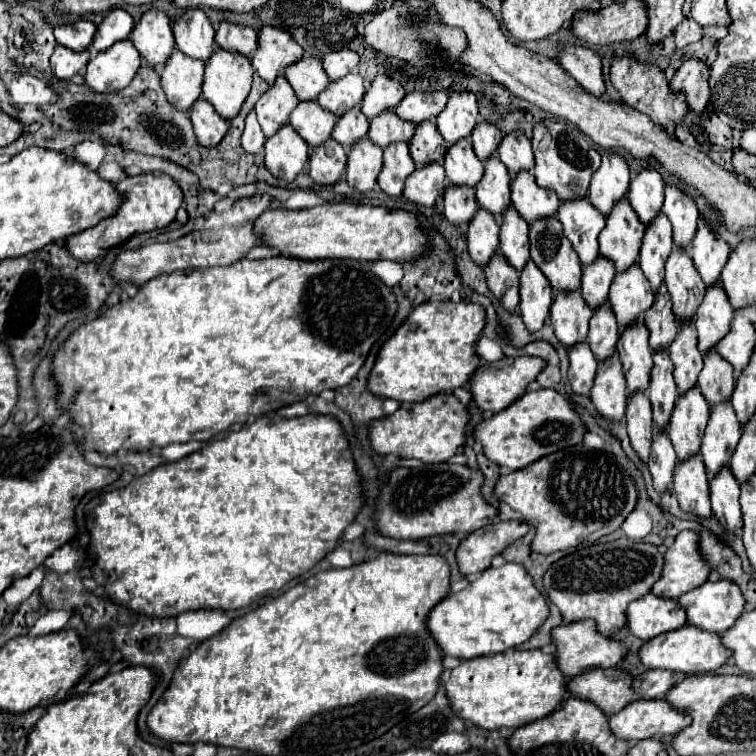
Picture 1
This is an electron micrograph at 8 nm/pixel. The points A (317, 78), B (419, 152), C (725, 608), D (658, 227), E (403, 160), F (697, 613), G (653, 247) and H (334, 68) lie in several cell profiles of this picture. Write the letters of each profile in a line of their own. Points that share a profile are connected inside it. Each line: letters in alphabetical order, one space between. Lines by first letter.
A
B
C F
D G
E
H

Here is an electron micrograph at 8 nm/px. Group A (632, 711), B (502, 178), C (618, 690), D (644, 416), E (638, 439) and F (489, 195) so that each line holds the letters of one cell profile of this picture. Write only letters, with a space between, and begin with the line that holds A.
A
B F
C
D E

